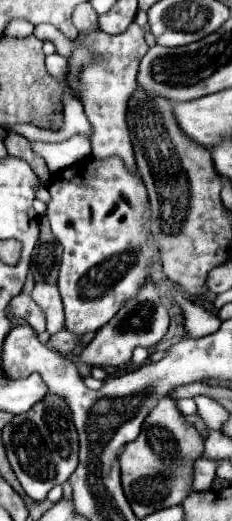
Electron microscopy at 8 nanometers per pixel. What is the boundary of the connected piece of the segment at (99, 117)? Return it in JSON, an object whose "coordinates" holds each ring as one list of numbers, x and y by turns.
{"coordinates":[[135,22,129,24,129,28,117,36,109,36,101,30,91,34,79,34,77,40,69,40,51,24,42,23,34,28,34,35,39,40,51,40,57,48,57,54,69,58,69,52,73,52,75,44,83,44,95,54,95,62,91,66,85,66,79,74,79,100,85,108,85,114,93,126,91,134,91,148,93,156,97,158,109,158,109,156,121,156,127,164,127,168,135,170,135,158,129,138,129,128,125,120,125,108,127,100,133,94,133,88,137,88,137,74,139,74,139,62,149,50,145,42,145,30,137,26]]}

